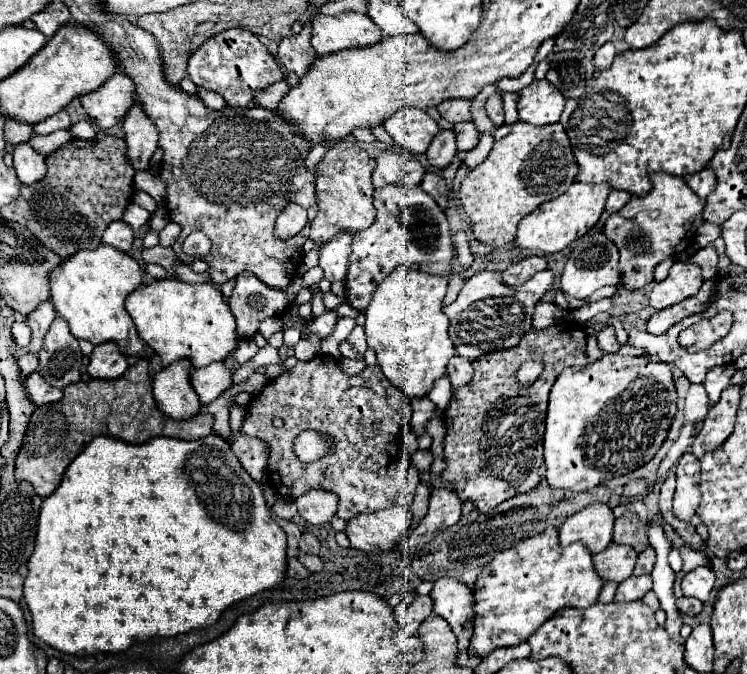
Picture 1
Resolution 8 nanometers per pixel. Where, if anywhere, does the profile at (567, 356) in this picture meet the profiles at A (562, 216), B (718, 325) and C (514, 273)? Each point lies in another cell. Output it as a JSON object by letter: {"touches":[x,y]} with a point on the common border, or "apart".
{"A":"apart","B":"apart","C":"apart"}

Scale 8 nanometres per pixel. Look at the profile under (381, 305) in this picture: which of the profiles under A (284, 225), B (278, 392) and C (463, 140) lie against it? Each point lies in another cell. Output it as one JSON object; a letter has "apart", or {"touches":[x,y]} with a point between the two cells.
{"A":"apart","B":{"touches":[392,384]},"C":"apart"}

